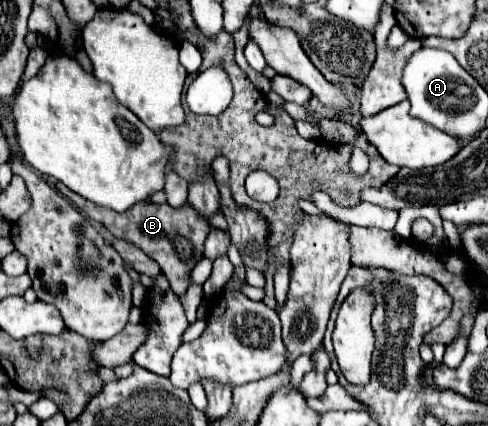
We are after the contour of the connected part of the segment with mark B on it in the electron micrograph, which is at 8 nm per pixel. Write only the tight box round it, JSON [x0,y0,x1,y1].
[56,182,210,296]

